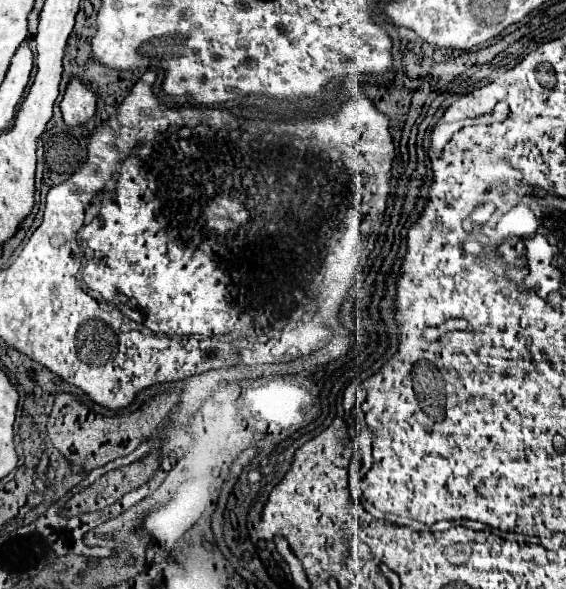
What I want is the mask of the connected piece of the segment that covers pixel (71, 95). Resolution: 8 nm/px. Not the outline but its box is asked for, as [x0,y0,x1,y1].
[60,79,96,127]

